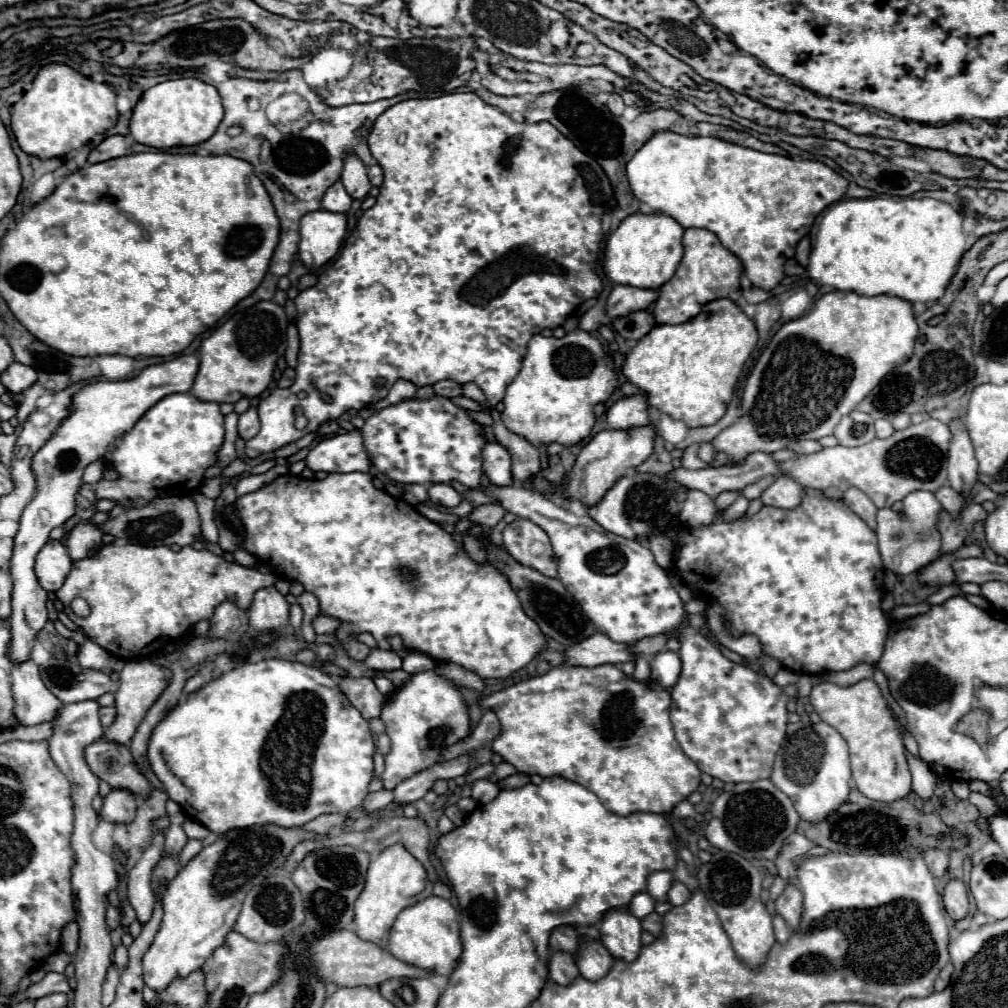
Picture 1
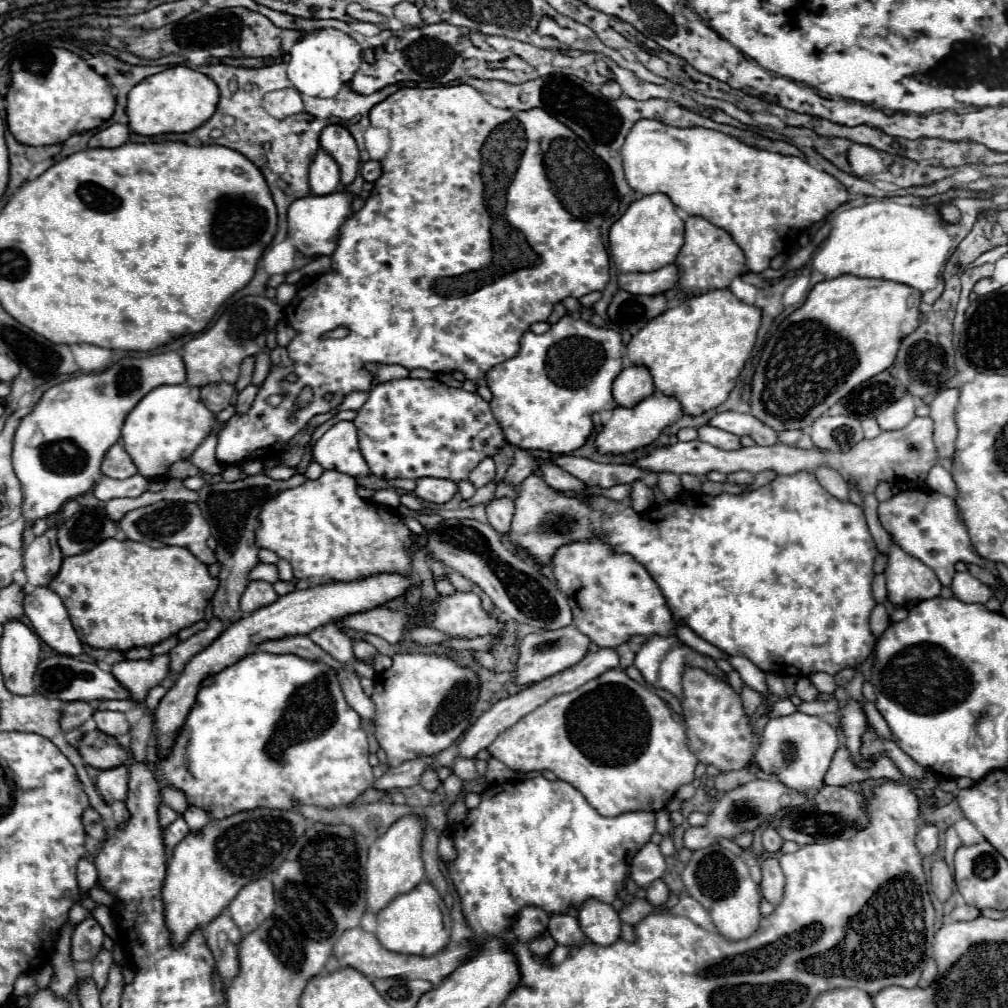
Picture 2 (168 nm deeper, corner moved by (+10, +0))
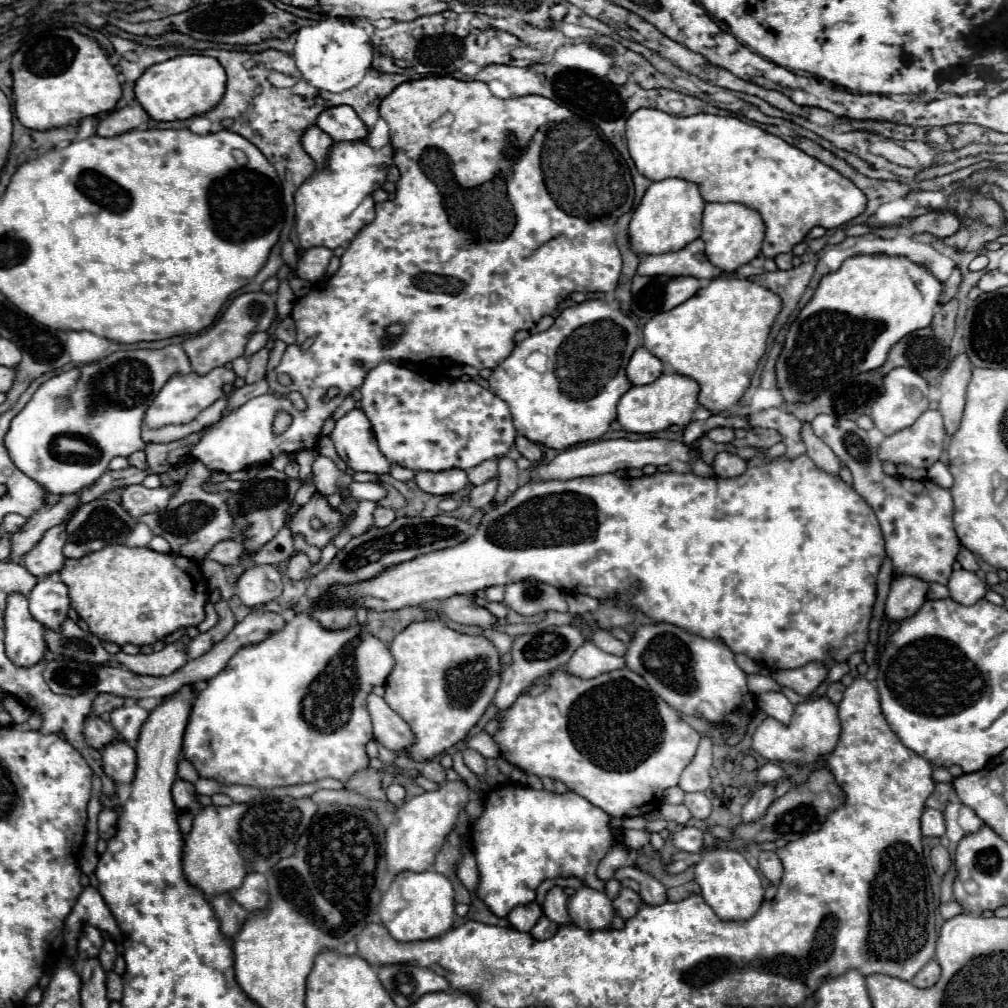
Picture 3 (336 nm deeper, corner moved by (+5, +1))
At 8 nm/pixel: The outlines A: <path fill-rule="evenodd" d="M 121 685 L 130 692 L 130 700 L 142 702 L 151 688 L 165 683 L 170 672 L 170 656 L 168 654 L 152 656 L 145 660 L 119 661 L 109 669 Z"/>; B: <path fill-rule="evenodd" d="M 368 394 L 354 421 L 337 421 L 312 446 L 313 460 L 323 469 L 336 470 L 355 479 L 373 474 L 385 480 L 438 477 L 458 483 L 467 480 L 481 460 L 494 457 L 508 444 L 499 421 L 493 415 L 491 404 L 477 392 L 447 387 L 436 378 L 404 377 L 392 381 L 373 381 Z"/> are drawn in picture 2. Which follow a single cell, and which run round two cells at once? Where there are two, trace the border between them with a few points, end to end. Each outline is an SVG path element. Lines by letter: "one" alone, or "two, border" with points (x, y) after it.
A: one
B: two, border (354, 421), (357, 431), (358, 448), (371, 473)

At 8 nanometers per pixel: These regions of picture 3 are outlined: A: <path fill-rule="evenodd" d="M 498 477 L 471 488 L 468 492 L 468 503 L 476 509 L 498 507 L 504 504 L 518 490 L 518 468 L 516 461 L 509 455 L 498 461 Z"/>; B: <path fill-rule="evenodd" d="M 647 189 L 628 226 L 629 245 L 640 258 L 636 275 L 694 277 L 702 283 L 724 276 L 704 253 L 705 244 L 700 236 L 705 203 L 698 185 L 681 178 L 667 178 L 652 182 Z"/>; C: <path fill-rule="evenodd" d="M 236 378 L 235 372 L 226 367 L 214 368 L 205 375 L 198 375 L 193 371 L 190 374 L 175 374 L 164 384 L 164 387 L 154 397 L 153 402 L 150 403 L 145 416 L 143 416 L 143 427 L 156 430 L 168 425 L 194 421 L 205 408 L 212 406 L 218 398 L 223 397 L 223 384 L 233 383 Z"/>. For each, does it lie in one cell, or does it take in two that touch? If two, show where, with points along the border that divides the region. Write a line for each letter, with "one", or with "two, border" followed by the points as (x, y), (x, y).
A: two, border (497, 477), (498, 483), (490, 505)
B: two, border (699, 239), (696, 238), (690, 241), (676, 251), (645, 255), (640, 258)
C: one

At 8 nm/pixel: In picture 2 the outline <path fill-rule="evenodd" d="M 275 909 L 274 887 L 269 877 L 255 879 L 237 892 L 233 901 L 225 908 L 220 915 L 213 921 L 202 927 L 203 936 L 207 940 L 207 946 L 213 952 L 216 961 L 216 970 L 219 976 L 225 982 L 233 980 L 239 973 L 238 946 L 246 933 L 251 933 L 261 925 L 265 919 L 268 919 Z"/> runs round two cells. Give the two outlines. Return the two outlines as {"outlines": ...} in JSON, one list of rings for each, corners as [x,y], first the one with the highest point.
{"outlines":[[[[269,877],[255,879],[237,892],[226,907],[243,936],[268,919],[275,909],[274,887]]],[[[225,908],[213,921],[204,925],[202,932],[213,952],[217,973],[225,982],[233,980],[239,973],[238,946],[244,936],[228,910]]]]}

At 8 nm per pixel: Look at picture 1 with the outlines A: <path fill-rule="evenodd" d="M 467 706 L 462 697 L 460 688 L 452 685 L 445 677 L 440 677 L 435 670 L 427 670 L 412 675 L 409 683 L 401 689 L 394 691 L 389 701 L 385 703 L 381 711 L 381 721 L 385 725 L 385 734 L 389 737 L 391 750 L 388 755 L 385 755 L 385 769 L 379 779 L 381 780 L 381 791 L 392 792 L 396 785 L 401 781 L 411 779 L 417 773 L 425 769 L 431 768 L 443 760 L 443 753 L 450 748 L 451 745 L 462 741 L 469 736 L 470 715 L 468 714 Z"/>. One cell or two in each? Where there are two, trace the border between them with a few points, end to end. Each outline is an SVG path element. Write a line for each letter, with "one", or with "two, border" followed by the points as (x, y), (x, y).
A: one

